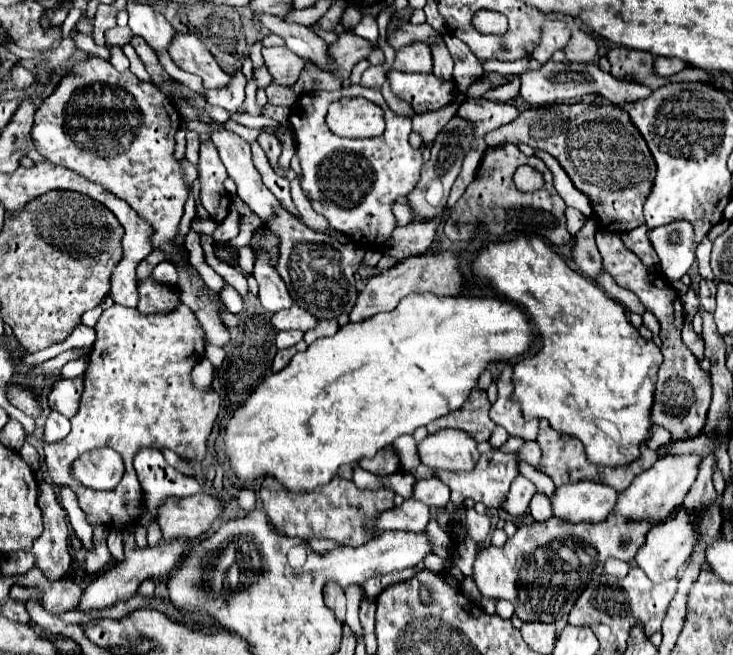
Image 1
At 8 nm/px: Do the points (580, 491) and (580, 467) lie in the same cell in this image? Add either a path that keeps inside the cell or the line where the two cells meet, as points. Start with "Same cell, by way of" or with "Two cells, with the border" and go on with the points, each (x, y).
Two cells, with the border (556, 487), (588, 480), (599, 482), (599, 484), (606, 484), (614, 488), (618, 493)

